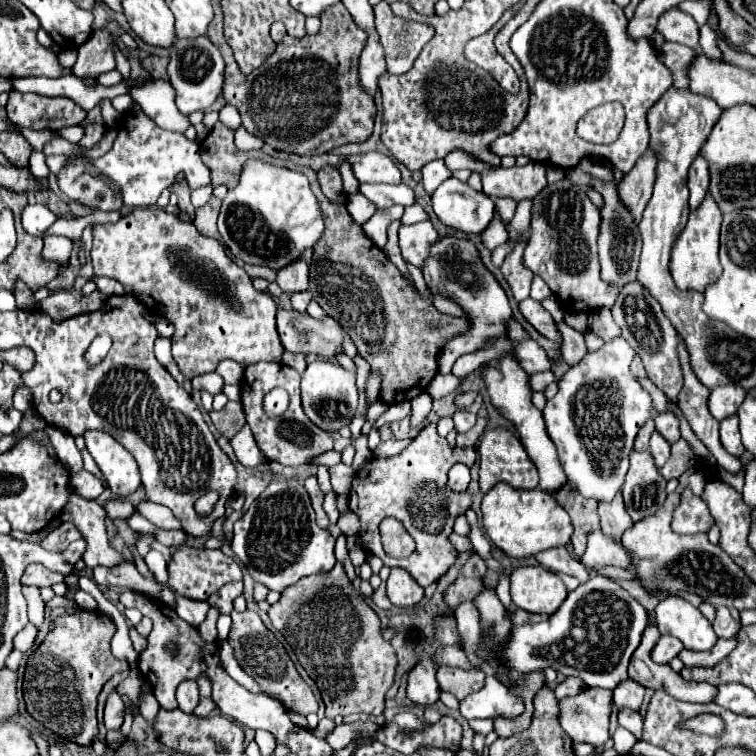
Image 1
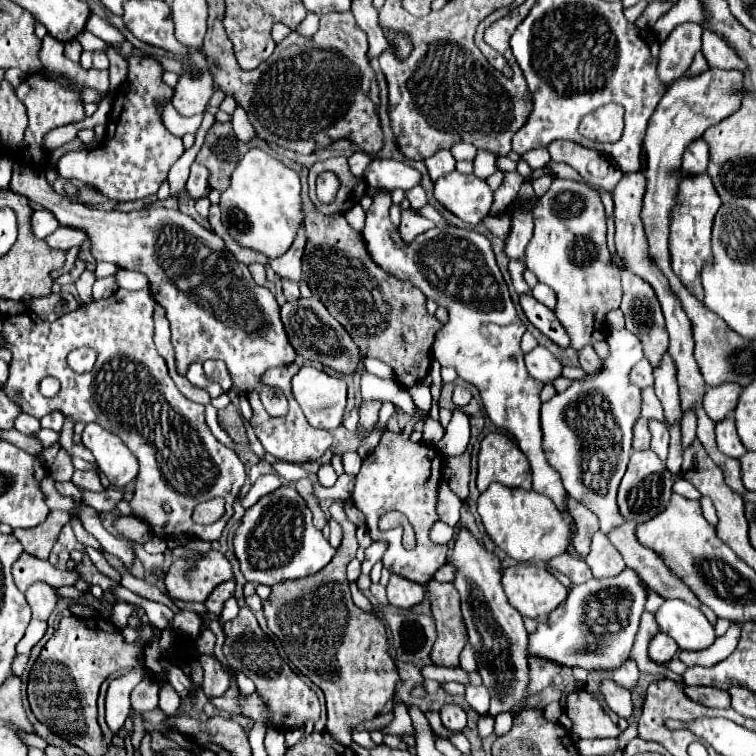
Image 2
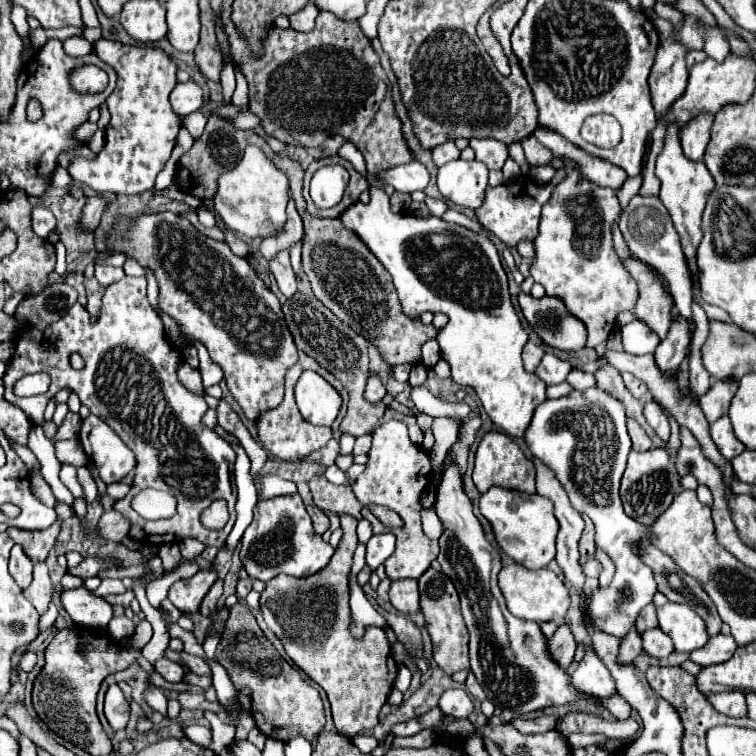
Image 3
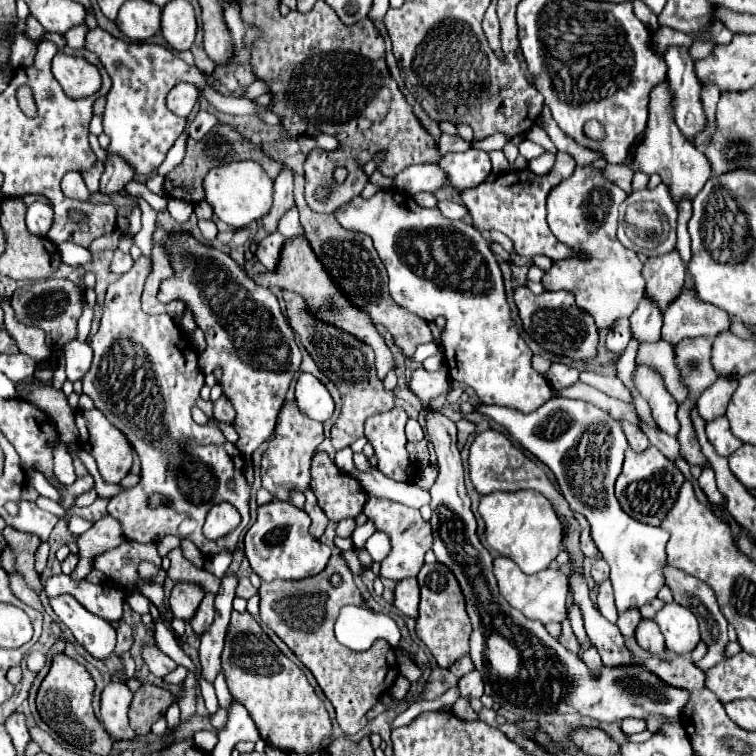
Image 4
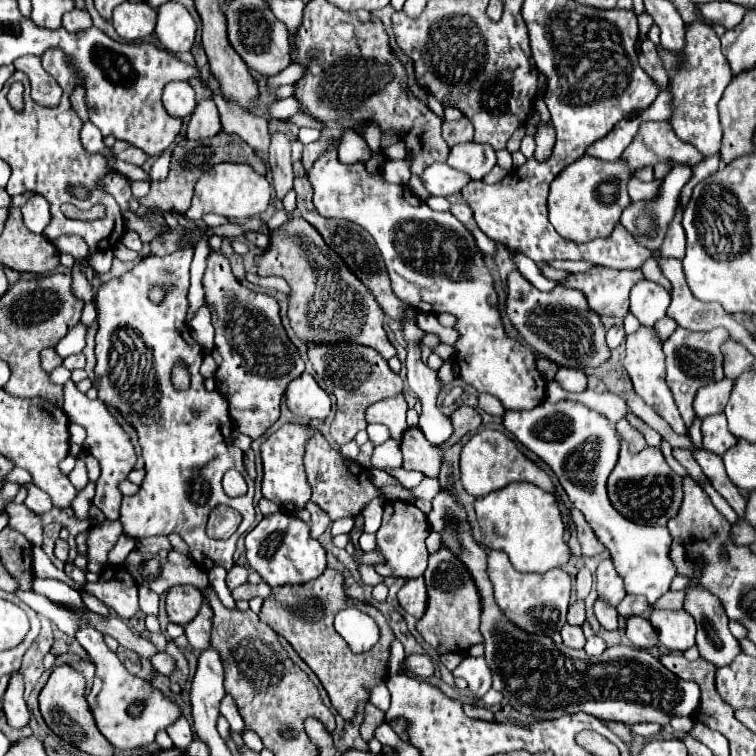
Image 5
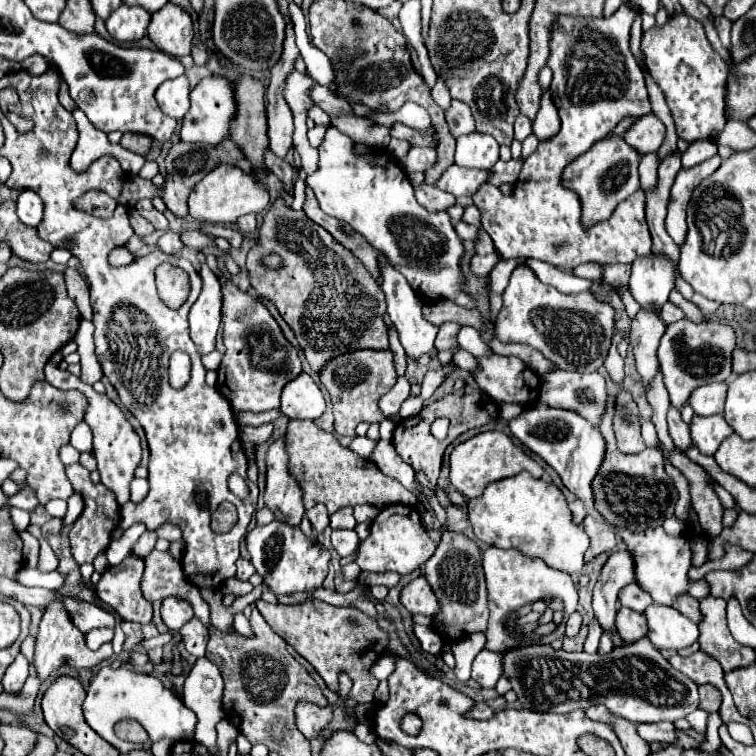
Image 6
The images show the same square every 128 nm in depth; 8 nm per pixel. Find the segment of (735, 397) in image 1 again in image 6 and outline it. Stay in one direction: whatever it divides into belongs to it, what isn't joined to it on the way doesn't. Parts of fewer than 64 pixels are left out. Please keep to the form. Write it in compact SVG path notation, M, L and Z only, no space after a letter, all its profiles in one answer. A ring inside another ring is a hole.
M712 382L692 392L690 406L698 416L712 416L722 414L724 400L726 400L726 382Z

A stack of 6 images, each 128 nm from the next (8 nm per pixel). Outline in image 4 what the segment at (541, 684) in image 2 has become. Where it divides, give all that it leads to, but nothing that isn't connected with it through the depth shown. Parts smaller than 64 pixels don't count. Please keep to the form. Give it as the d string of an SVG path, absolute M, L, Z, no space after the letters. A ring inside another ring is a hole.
M568 620L562 622L562 634L560 634L558 640L560 640L560 644L564 644L570 652L580 652L580 642L576 640L576 636L574 636L572 626L570 626Z

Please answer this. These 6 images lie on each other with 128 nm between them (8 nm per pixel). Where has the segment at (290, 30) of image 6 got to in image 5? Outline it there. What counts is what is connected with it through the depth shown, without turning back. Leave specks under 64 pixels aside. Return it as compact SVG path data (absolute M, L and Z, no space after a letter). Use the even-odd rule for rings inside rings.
M272 132L272 142L268 150L268 164L272 172L272 182L276 188L278 200L284 198L284 194L292 188L292 162L290 162L290 138L284 132Z

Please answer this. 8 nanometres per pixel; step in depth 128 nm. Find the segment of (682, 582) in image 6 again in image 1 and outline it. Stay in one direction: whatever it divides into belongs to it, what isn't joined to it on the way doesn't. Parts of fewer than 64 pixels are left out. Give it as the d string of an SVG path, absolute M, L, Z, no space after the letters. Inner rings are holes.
M622 336L614 338L612 342L606 342L598 352L586 354L580 364L572 366L560 378L558 394L552 400L548 400L544 406L546 430L552 442L556 444L560 464L566 472L570 486L574 486L582 496L594 498L598 502L612 500L616 492L620 492L624 484L624 476L628 472L628 456L632 452L634 438L640 426L648 418L656 416L656 412L652 410L650 394L630 374L630 362L634 360L634 356L636 356L636 350ZM594 576L588 582L580 584L576 590L568 594L564 604L554 612L548 620L538 624L524 624L516 626L512 630L510 642L500 650L500 660L510 668L518 670L520 674L528 674L542 668L554 668L556 672L562 672L564 676L580 676L588 686L598 688L616 688L618 682L626 680L628 676L628 660L632 652L640 644L640 636L644 632L644 626L648 622L648 614L642 608L642 604L632 598L620 584L616 584L608 576Z

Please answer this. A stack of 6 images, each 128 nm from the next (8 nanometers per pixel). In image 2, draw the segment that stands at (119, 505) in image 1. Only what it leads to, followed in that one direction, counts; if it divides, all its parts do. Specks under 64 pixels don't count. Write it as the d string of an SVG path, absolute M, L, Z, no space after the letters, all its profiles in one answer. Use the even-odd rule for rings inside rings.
M78 488L78 490L80 490L80 496L82 496L82 502L96 508L98 512L112 512L116 502L122 498L122 492L116 490L116 488L106 488L106 490L98 492L98 494L88 492L84 488Z

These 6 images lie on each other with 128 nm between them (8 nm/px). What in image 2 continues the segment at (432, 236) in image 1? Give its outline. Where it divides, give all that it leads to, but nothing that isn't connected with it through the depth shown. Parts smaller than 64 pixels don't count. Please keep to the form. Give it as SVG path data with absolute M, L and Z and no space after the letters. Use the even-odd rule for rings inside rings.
M412 206L402 210L402 222L400 222L400 238L402 240L412 240L418 234L430 230L434 226L432 220L424 218L418 210L414 210Z

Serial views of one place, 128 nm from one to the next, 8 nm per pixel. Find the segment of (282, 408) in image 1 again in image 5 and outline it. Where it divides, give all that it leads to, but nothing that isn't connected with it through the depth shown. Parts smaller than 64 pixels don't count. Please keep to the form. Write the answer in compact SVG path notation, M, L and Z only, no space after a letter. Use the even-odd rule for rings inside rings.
M212 252L204 272L206 304L212 310L212 324L216 328L216 348L222 356L214 380L218 392L230 404L230 418L234 428L250 438L258 438L280 416L280 402L290 380L304 372L304 360L282 328L278 302L266 294L244 288L232 274L228 260Z

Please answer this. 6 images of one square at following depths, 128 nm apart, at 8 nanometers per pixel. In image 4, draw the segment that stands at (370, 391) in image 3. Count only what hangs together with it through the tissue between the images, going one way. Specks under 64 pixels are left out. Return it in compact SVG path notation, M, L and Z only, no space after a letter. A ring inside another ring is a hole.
M306 236L286 240L282 246L282 252L280 252L276 270L256 274L254 282L260 286L278 286L278 288L300 294L308 302L308 310L314 316L320 316L320 320L324 320L326 324L332 324L334 328L340 328L340 330L356 336L358 340L366 342L368 346L372 346L376 352L376 370L378 370L380 378L384 378L388 374L388 370L394 366L392 352L386 346L382 334L372 324L372 318L368 316L368 312L364 312L362 308L356 308L356 304L352 304L352 300L348 300L348 296L344 296L344 292L340 292L340 286L332 280L332 276L328 276L326 268L320 264L320 258L316 256L316 252L312 252L312 246L308 244Z

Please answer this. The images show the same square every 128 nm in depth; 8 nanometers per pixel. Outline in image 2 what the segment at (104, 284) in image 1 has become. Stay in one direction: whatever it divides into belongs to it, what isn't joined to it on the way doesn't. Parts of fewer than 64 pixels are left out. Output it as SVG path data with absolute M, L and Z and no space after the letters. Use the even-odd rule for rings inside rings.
M118 270L116 272L116 280L118 280L120 288L128 288L128 290L150 288L150 282L148 282L146 274L136 272L136 270Z

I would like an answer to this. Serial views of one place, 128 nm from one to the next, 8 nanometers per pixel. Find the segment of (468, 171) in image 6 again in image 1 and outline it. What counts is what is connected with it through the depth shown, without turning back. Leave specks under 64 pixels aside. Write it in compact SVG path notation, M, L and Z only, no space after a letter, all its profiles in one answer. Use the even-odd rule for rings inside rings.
M366 152L366 154L356 154L346 158L352 164L354 176L360 182L370 182L370 184L400 184L402 174L396 166L396 162L382 152Z

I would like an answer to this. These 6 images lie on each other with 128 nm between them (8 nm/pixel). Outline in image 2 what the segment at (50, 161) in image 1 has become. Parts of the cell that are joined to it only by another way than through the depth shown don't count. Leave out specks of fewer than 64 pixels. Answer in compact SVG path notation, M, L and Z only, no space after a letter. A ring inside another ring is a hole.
M136 54L128 56L126 62L128 76L114 98L104 144L90 152L68 152L56 164L56 170L62 178L82 182L106 198L122 202L146 198L158 192L160 184L168 176L170 166L184 152L182 140L164 128L164 122L158 114L160 100L170 100L174 92L172 86L162 80L162 64L152 56ZM192 164L190 178L188 178L188 192L194 198L208 196L208 192L210 192L210 188L208 188L208 170L202 164Z

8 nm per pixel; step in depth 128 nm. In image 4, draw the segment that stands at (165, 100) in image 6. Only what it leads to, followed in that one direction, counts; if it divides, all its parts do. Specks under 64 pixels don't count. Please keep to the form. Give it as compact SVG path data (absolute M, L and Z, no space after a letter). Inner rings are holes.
M176 84L166 98L166 106L170 112L174 112L176 116L188 118L194 104L198 100L198 88L194 84Z

